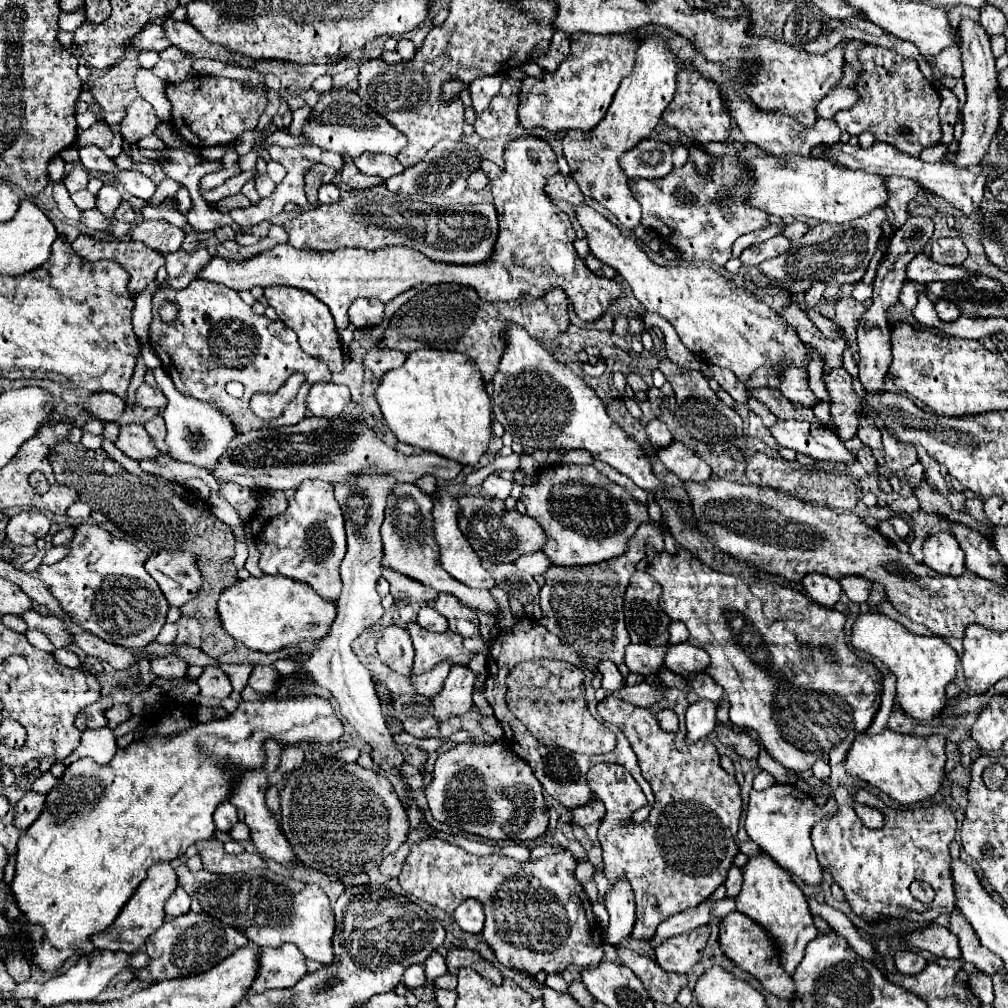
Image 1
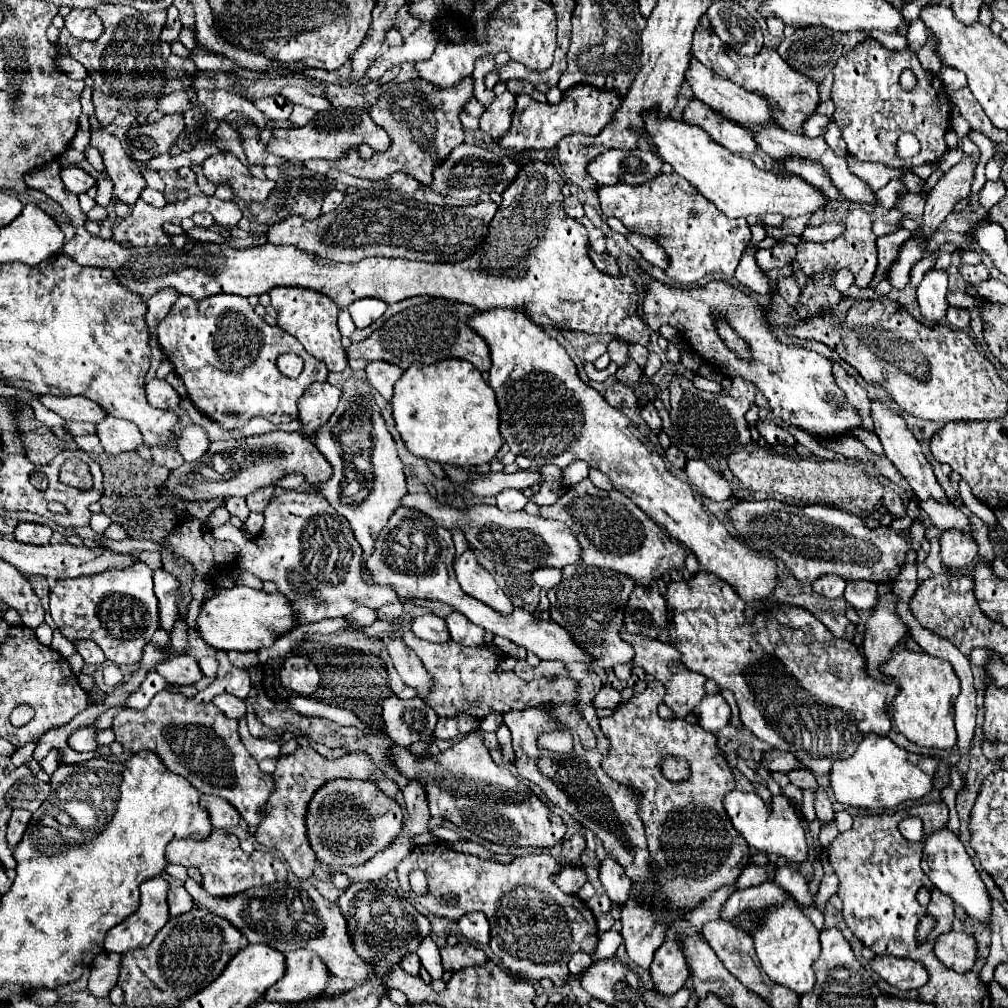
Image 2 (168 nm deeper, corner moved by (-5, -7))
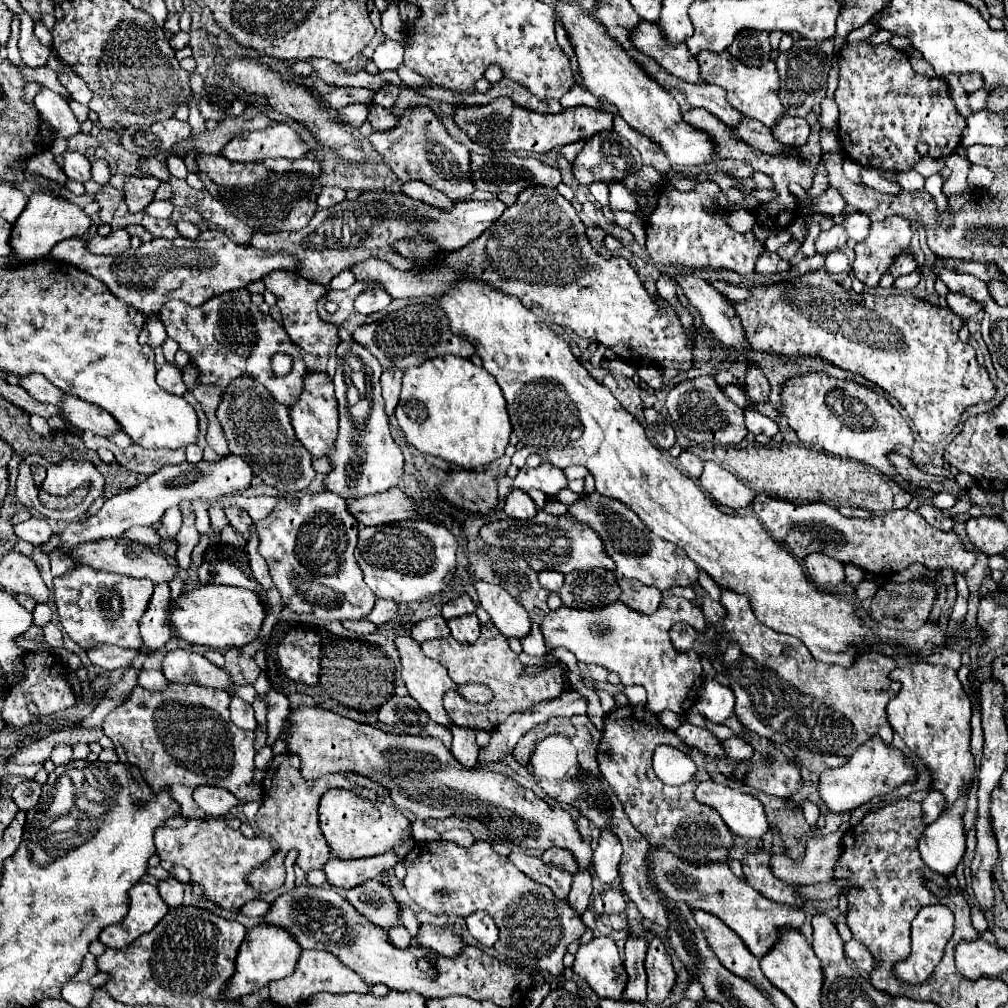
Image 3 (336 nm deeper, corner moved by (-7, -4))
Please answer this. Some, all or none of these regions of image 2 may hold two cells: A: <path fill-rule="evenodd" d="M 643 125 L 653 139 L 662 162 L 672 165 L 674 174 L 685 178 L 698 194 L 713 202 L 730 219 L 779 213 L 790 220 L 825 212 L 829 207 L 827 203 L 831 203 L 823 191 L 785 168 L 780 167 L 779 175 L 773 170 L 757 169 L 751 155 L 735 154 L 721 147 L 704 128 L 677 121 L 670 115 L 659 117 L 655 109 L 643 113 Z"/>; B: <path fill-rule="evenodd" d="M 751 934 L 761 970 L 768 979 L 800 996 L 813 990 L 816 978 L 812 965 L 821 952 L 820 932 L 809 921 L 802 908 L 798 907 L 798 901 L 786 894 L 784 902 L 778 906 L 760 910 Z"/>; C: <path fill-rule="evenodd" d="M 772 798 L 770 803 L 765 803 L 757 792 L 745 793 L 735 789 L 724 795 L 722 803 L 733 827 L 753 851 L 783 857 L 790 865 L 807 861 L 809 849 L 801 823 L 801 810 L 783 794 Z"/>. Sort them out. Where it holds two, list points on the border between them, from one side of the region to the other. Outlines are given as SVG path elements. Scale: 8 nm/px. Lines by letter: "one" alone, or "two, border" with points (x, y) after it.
A: one
B: one
C: one

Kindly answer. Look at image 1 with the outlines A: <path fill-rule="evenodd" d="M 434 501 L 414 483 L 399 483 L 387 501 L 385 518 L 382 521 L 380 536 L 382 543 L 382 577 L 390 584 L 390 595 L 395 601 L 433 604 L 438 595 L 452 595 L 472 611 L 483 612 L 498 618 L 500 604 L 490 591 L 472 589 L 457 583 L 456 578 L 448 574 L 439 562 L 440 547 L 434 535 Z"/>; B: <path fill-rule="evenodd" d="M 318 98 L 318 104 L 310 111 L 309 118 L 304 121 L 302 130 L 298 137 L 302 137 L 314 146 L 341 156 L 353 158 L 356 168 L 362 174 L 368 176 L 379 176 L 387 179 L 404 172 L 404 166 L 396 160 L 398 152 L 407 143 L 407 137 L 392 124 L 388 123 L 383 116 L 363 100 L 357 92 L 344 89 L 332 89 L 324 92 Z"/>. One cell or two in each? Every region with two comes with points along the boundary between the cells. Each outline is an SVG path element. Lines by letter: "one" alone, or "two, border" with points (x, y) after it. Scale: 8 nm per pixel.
A: two, border (382, 567), (388, 567), (411, 579), (415, 579), (425, 586), (431, 587), (439, 594)
B: two, border (395, 157), (386, 153), (364, 152), (354, 159)

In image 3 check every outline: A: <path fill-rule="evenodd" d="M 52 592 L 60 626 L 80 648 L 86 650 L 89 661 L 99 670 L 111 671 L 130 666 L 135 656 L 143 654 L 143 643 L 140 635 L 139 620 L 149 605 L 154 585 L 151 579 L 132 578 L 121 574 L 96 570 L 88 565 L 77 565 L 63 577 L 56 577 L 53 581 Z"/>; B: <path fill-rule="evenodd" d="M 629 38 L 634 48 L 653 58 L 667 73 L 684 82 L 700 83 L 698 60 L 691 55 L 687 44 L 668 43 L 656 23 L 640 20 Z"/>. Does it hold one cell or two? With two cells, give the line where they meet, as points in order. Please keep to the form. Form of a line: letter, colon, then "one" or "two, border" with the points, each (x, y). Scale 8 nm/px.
A: two, border (140, 649), (102, 643), (90, 647), (86, 651)
B: one

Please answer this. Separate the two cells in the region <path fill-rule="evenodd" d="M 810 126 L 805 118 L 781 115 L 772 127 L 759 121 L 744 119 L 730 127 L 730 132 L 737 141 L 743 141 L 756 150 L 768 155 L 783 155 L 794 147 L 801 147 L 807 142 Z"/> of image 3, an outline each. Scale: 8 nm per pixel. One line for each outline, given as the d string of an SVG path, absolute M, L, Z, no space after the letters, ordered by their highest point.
M787 113L781 115L770 130L780 144L786 144L792 149L803 146L810 134L810 126L804 117L793 117Z
M744 119L730 127L730 132L735 135L737 141L743 141L756 150L768 155L783 155L791 152L792 148L786 144L780 144L771 133L770 127L760 124L759 121Z

